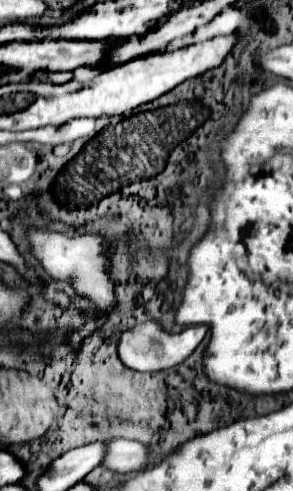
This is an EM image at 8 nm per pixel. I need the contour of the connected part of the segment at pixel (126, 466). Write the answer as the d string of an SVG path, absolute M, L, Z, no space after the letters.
M115 439L109 443L109 453L103 465L119 473L137 473L149 465L149 455L149 445L131 439Z

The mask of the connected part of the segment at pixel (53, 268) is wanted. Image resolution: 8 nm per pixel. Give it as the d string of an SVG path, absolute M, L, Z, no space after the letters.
M29 231L31 251L43 263L53 279L71 279L73 287L85 295L89 301L95 301L99 309L113 305L113 283L105 273L105 259L101 239L97 235L79 235L65 237L51 231Z

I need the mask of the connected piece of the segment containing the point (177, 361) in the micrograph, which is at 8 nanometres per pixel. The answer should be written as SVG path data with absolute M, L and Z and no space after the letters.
M143 321L143 323L135 323L127 331L121 331L117 355L123 361L123 365L127 365L129 369L135 369L141 373L165 371L165 369L181 365L201 345L205 335L207 331L203 331L203 325L191 325L179 333L171 333L163 329L161 321Z

